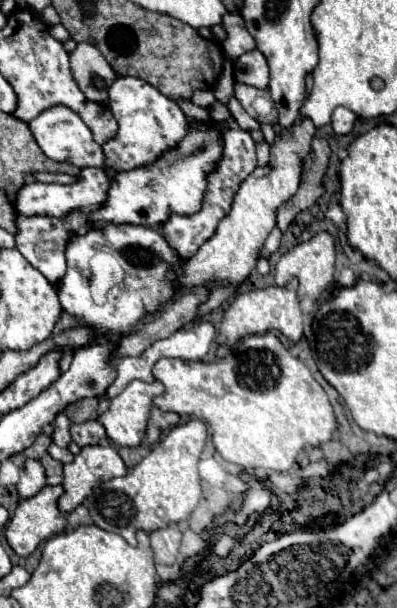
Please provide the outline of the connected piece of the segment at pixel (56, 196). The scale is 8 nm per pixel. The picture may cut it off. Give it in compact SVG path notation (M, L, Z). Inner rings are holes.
M82 168L80 176L72 184L44 184L44 182L32 182L24 184L16 194L16 210L26 216L34 214L48 214L48 216L64 216L70 210L94 210L98 208L108 192L110 178L104 172L104 168Z

